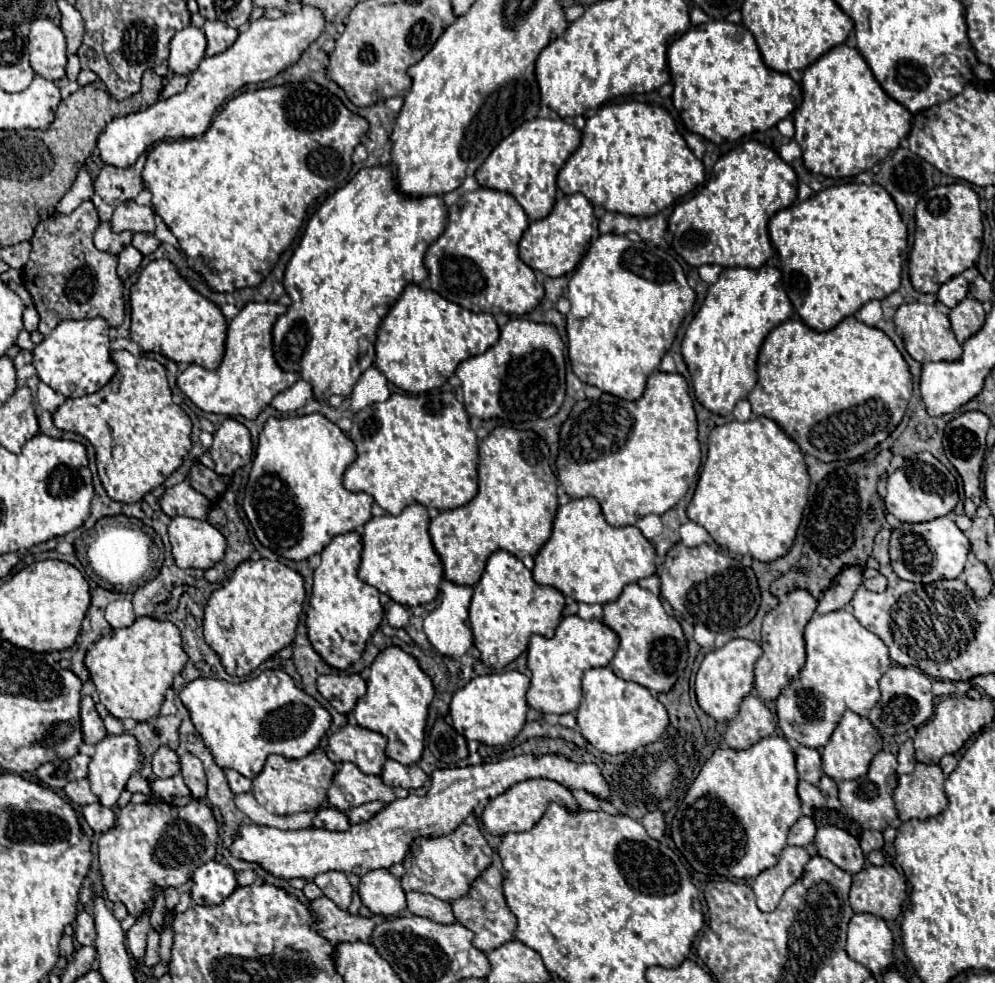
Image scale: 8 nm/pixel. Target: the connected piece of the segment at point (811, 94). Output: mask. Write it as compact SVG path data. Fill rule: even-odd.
M845 44L835 46L833 50L829 50L825 56L821 56L803 72L801 90L803 90L803 100L793 114L793 124L795 124L793 140L801 146L805 168L813 174L821 174L833 180L857 176L873 168L889 152L893 152L911 128L909 110L897 104L893 98L889 98L881 90L879 82L875 80L863 56L855 48L849 48Z

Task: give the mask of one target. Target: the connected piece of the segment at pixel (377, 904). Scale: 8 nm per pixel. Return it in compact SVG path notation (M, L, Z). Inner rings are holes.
M389 870L367 872L359 882L361 902L377 916L397 916L405 906L405 892L401 882Z

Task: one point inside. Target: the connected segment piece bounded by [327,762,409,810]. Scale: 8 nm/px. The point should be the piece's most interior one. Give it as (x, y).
(350, 787)

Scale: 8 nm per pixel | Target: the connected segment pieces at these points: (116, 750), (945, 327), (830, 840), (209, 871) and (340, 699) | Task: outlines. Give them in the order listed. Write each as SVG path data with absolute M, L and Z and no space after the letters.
M121 734L121 736L105 736L97 746L95 746L95 754L89 762L89 774L87 780L93 788L93 794L97 796L101 806L113 808L119 794L125 790L125 784L129 780L131 774L135 774L139 770L139 762L141 762L141 754L137 750L137 740L133 736Z
M911 302L911 304L903 304L897 308L895 312L895 332L903 338L905 342L905 350L911 354L911 358L915 358L917 362L933 362L933 360L945 360L945 362L953 362L961 358L961 344L955 340L955 334L951 330L949 318L941 312L937 312L937 308L933 304L919 304L919 302Z
M821 826L817 830L815 846L819 850L819 856L831 860L845 872L855 874L865 866L859 840L837 826Z
M215 860L201 864L191 878L191 898L199 906L221 904L235 888L235 872L229 866L223 866Z
M359 674L351 676L319 676L317 688L321 696L339 712L349 714L357 700L367 692L367 684Z

